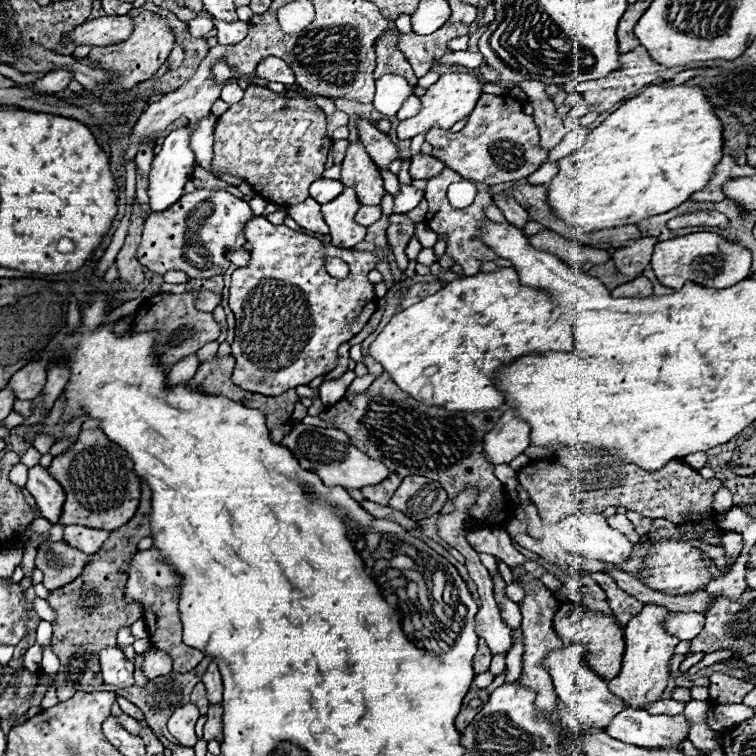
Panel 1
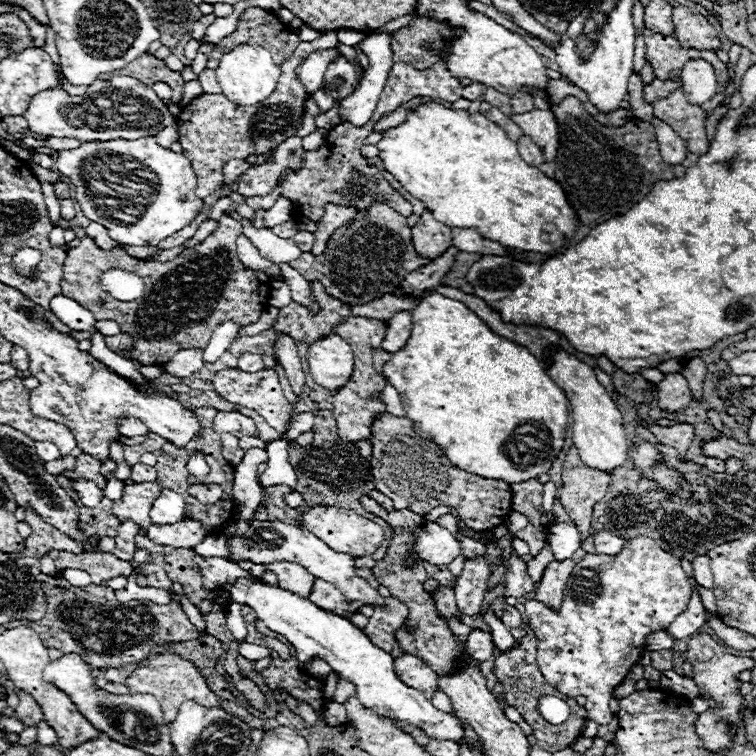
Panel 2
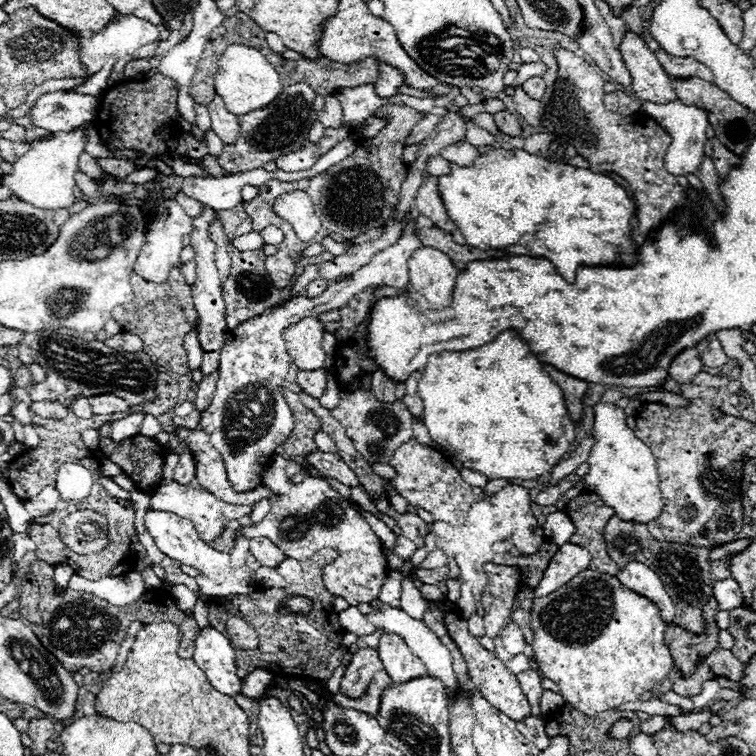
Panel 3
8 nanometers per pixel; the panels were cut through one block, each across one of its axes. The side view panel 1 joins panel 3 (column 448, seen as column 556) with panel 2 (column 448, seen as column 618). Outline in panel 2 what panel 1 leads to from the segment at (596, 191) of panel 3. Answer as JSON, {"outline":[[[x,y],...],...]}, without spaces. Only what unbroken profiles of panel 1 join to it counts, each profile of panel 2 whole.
{"outline":[[[424,102],[424,104],[416,106],[416,108],[410,108],[410,110],[406,112],[406,120],[404,120],[400,126],[394,126],[394,128],[386,130],[384,136],[382,136],[382,140],[380,140],[376,146],[378,146],[378,150],[380,150],[378,156],[380,156],[380,160],[384,162],[384,168],[404,186],[404,190],[406,190],[408,194],[412,194],[414,198],[418,198],[420,202],[424,202],[426,208],[432,212],[432,216],[434,216],[438,222],[444,222],[444,224],[450,226],[450,228],[476,228],[484,238],[490,238],[490,240],[500,242],[502,246],[510,246],[510,248],[526,250],[526,252],[552,252],[552,250],[558,250],[558,248],[564,246],[564,236],[570,234],[570,238],[572,238],[572,234],[574,234],[576,228],[578,228],[578,220],[576,220],[574,208],[566,202],[566,196],[564,196],[562,186],[560,186],[558,182],[554,182],[552,178],[544,176],[538,168],[528,166],[528,164],[520,158],[518,148],[516,148],[516,142],[512,142],[512,140],[506,136],[506,132],[504,132],[498,124],[490,122],[490,120],[488,120],[484,114],[480,114],[480,112],[470,114],[468,110],[452,110],[452,108],[446,108],[446,106],[440,104],[440,102]]]}

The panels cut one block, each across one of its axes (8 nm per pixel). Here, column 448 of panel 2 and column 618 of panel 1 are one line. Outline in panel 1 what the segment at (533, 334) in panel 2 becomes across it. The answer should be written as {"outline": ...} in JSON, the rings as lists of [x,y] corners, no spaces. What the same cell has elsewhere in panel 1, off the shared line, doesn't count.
{"outline":[[[638,276],[636,280],[618,286],[616,290],[612,290],[614,298],[646,298],[652,296],[652,284],[646,276]]]}

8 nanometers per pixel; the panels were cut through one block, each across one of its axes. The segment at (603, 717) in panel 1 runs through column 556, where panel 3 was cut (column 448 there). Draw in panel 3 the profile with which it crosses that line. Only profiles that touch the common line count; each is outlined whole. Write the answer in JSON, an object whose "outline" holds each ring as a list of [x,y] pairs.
{"outline":[[[378,598],[368,602],[372,608],[376,608],[376,612],[370,612],[366,614],[366,620],[370,624],[374,624],[376,628],[382,628],[386,634],[396,634],[396,636],[402,636],[402,640],[406,640],[406,644],[410,646],[410,650],[424,662],[426,670],[428,670],[428,676],[432,678],[440,678],[446,692],[454,692],[456,686],[458,686],[458,680],[456,680],[456,674],[452,670],[452,658],[450,658],[450,650],[436,638],[436,634],[422,622],[422,620],[414,620],[410,618],[402,608],[392,608],[384,602],[380,602]]]}

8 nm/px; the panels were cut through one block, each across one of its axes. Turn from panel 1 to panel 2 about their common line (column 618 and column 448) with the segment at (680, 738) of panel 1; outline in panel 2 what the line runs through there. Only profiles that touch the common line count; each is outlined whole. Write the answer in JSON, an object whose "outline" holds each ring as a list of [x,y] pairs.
{"outline":[[[238,580],[236,586],[216,586],[214,590],[220,594],[218,602],[248,604],[256,612],[258,620],[262,620],[272,632],[286,636],[286,640],[298,652],[300,666],[306,666],[308,660],[314,656],[324,658],[334,668],[334,672],[340,674],[340,678],[356,686],[356,698],[364,708],[376,710],[386,718],[412,724],[420,728],[428,738],[434,738],[434,740],[460,742],[464,738],[464,728],[460,720],[454,714],[434,708],[432,702],[424,698],[422,692],[406,686],[394,672],[394,658],[382,648],[374,646],[370,638],[362,630],[352,626],[346,618],[324,612],[308,598],[300,598],[288,590],[274,588],[264,582]]]}

